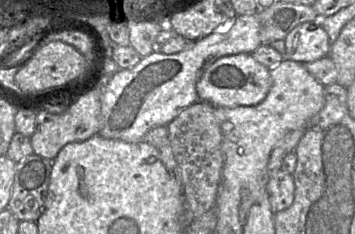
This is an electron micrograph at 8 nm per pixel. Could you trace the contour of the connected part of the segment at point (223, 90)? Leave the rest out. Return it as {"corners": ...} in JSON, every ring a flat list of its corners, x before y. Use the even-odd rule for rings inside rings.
{"corners":[[239,53,214,61,198,80,196,90,200,100,232,108,259,104,266,98,271,85,270,69,258,63,252,54]]}

